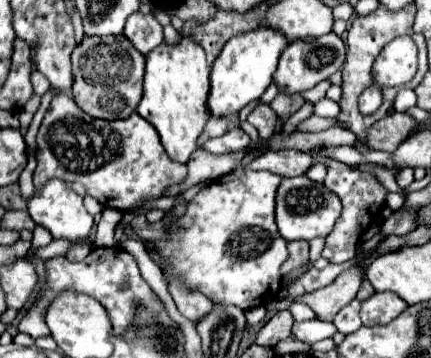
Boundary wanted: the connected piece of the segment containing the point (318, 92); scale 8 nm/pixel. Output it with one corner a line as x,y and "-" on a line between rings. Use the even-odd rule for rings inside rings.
329,80
322,81
318,85
316,85
314,88
312,88
308,91
305,91
302,94
302,97
306,101
310,101
313,103
317,102
326,96
326,91
328,91
328,89
331,87
331,85
332,84

